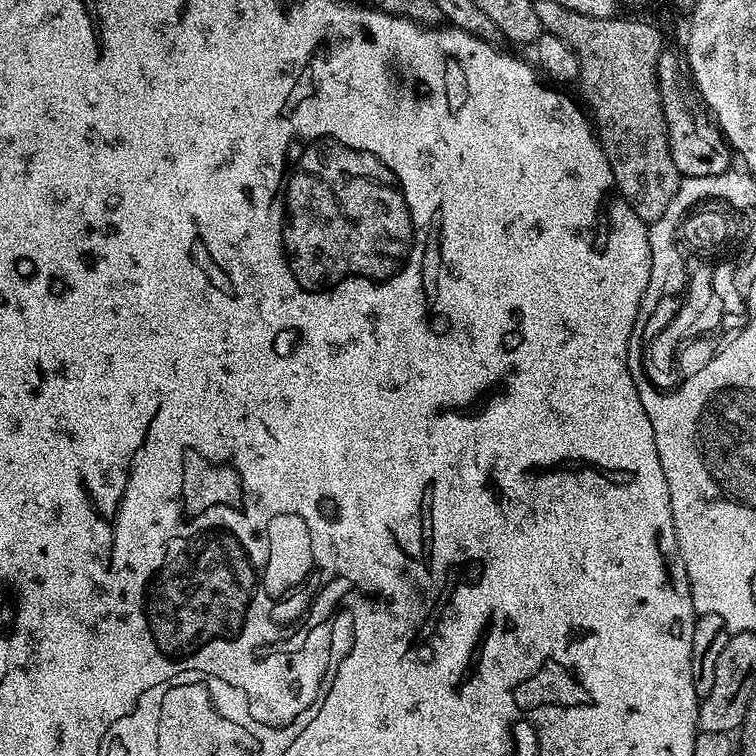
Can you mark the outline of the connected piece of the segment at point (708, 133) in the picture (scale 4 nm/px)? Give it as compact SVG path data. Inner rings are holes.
M671 50L661 52L656 73L662 94L662 114L666 118L670 154L674 158L674 166L678 166L681 177L714 178L714 174L729 171L733 167L734 156L729 149L728 141L724 139L715 123L707 119L696 120L695 114L692 113L692 104L688 101L687 90L684 89L686 72L682 67L681 57L679 60Z

